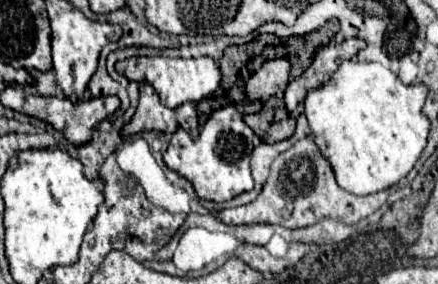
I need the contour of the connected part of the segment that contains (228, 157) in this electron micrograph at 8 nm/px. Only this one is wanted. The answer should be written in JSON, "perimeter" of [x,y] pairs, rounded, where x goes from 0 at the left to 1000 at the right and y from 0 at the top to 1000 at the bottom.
{"perimeter":[[[518,370],[491,391],[473,419],[445,496],[432,482],[422,454],[404,454],[395,468],[395,489],[372,546],[372,567],[386,595],[409,609],[441,651],[454,701],[505,715],[578,665],[578,623],[568,588],[578,532],[578,461],[555,426],[564,398],[573,398],[573,384],[564,377],[550,384],[541,370]]]}

